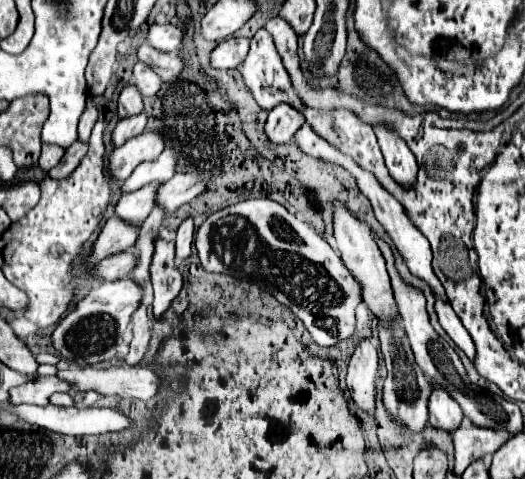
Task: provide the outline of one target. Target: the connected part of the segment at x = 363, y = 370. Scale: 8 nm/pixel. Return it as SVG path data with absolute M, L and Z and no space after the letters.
M364 338L348 362L346 384L350 388L352 400L368 414L374 414L374 390L376 390L376 368L378 368L378 352L374 344Z

